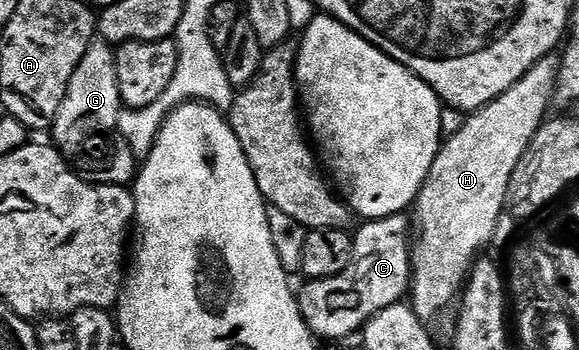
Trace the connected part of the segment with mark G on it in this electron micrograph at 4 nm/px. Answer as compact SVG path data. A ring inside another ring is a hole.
M97 38L86 50L82 62L78 62L78 70L74 70L70 86L66 86L66 98L62 98L62 106L58 106L56 121L50 129L51 143L59 148L65 157L73 158L72 156L79 154L80 147L91 136L100 136L103 132L115 133L121 111L116 48Z

